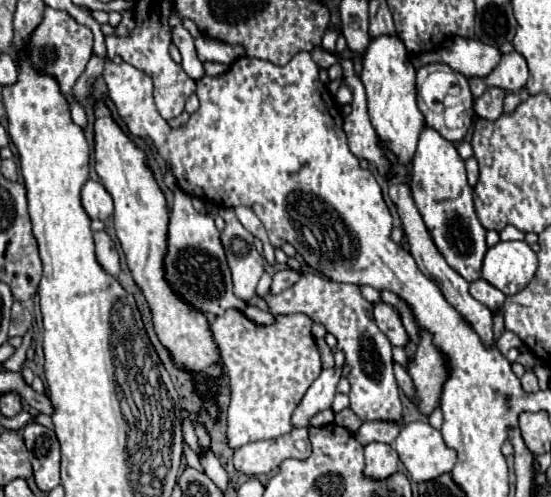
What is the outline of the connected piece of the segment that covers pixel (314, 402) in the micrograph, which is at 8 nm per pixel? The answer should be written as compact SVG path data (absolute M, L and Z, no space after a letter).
M325 369L307 389L307 393L303 395L301 403L297 405L297 409L291 415L291 427L307 427L311 417L317 415L319 411L325 411L331 407L333 397L335 397L335 387L341 379L341 369Z

